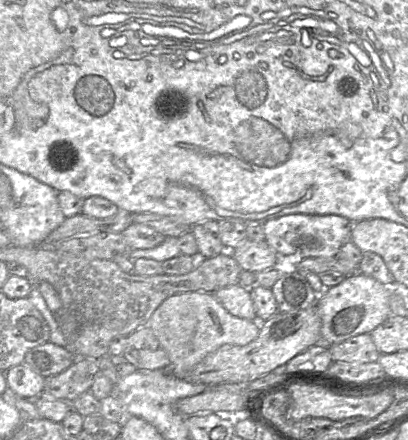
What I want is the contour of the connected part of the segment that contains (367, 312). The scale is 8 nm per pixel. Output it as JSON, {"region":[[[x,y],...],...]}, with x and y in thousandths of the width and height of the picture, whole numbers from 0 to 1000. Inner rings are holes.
{"region":[[[873,618],[848,627],[828,648],[809,652],[789,673],[779,675],[772,693],[787,725],[787,766],[772,782],[806,793],[814,782],[841,777],[865,764],[907,757],[956,718],[956,652],[890,620]]]}

